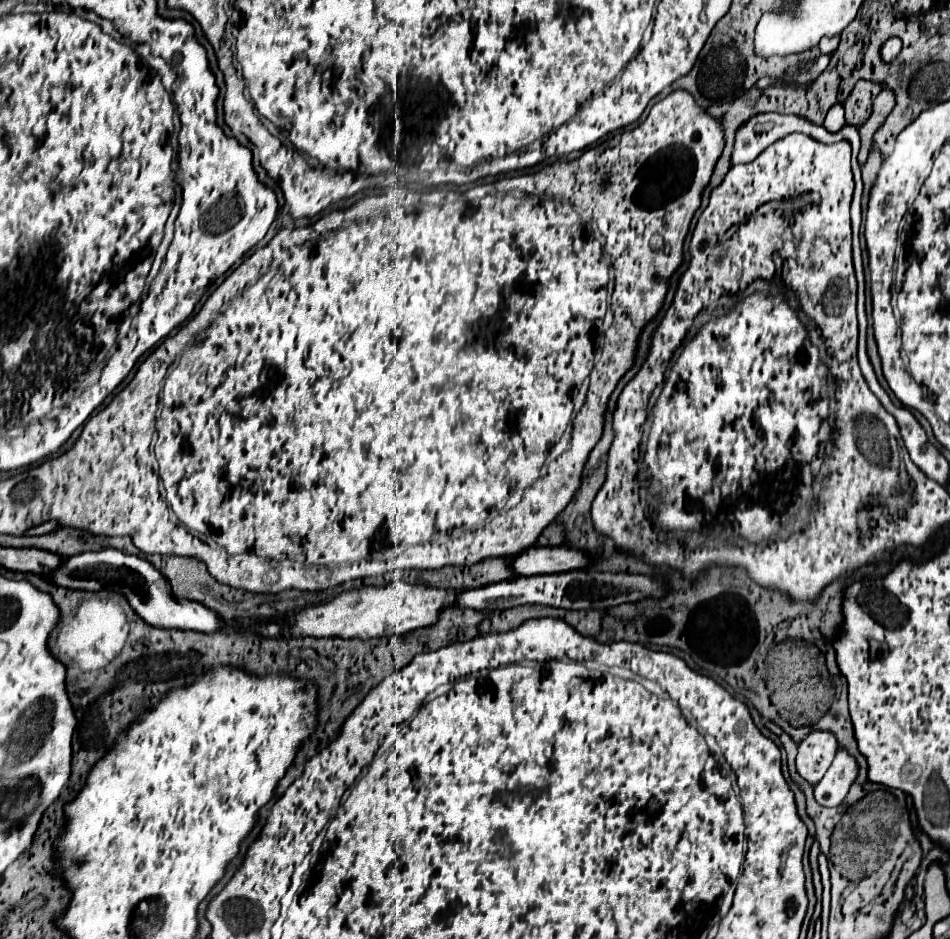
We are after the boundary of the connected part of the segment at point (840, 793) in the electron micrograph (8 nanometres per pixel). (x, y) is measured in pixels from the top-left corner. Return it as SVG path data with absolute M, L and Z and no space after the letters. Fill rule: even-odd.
M840 746L826 776L814 788L814 796L822 806L840 806L856 778L858 762L846 748Z

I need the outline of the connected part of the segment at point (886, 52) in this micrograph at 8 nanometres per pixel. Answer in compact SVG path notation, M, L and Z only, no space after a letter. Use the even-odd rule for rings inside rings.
M890 38L890 40L886 40L884 46L882 46L882 60L884 60L886 64L890 64L890 62L900 54L900 50L902 50L902 40L900 40L900 38Z

